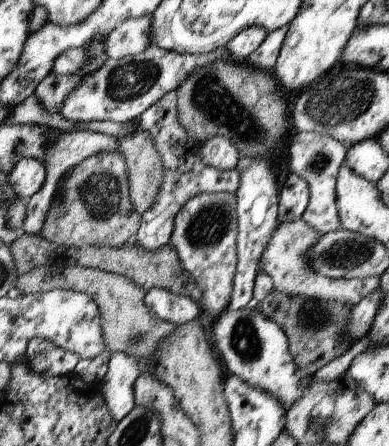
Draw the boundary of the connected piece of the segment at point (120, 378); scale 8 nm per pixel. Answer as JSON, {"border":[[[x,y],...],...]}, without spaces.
{"border":[[[117,351],[110,352],[107,368],[100,388],[113,420],[120,423],[136,406],[134,386],[143,368],[135,357]]]}

